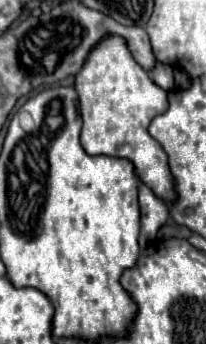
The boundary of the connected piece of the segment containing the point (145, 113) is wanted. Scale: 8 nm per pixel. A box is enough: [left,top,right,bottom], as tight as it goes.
[74,35,174,201]

